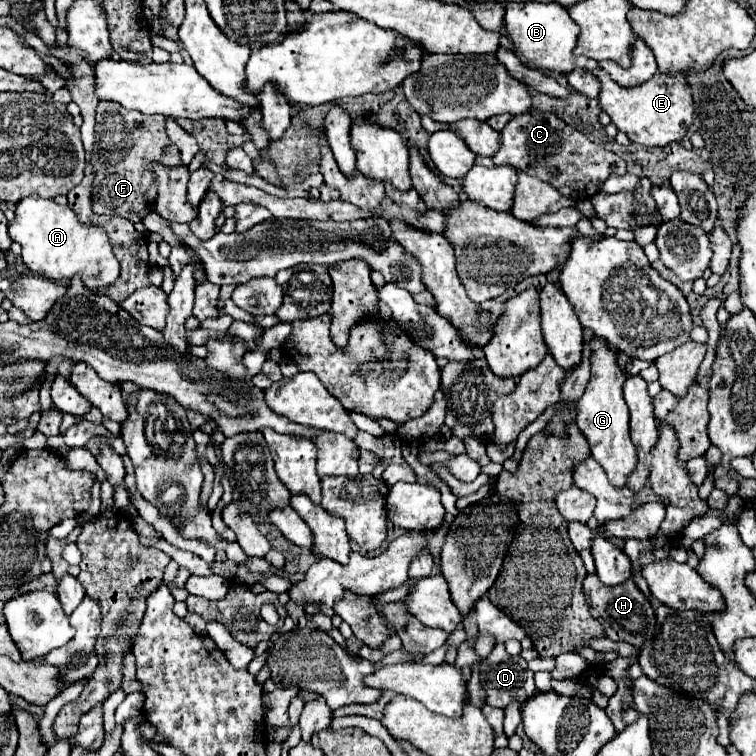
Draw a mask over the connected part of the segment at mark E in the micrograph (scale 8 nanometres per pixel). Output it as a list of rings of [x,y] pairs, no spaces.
[[[602,67],[596,69],[596,77],[600,79],[600,85],[602,85],[598,95],[598,103],[602,111],[610,115],[612,123],[620,131],[624,131],[632,143],[662,147],[662,145],[680,141],[686,135],[692,123],[694,107],[692,107],[690,87],[682,73],[674,73],[674,75],[656,73],[652,79],[636,87],[618,85],[616,81],[610,79],[610,75]]]

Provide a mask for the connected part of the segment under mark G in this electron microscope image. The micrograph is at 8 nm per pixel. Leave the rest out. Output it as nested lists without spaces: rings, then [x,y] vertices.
[[[594,339],[592,341],[592,379],[588,383],[586,393],[576,403],[576,425],[586,435],[592,457],[604,467],[608,479],[612,485],[622,487],[626,485],[626,477],[632,473],[636,465],[636,449],[628,435],[628,407],[622,397],[622,385],[626,381],[626,375],[616,365],[616,353],[608,349],[606,341]]]

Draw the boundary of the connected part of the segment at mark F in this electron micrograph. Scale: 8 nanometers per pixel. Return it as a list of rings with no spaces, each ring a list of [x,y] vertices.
[[[100,101],[96,109],[96,141],[94,141],[94,171],[96,179],[92,185],[94,213],[98,215],[120,215],[138,223],[146,213],[152,211],[156,189],[150,173],[152,161],[160,159],[164,165],[180,165],[180,153],[168,141],[164,133],[162,115],[144,115],[128,111],[116,103]]]

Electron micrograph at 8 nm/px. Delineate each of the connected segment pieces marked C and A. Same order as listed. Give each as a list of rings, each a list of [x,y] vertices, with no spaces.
[[[522,113],[514,115],[506,127],[500,131],[502,143],[498,153],[492,157],[496,165],[512,165],[514,169],[526,171],[540,181],[556,187],[564,197],[572,201],[590,199],[598,193],[600,185],[610,175],[624,175],[626,163],[602,145],[592,143],[578,129],[566,125],[554,113]]]
[[[24,197],[16,205],[16,219],[8,223],[8,231],[12,241],[18,241],[22,245],[22,261],[30,271],[34,271],[40,277],[52,279],[52,281],[72,281],[76,275],[82,279],[84,287],[92,293],[100,293],[114,285],[114,281],[120,275],[120,265],[114,255],[114,245],[100,225],[86,225],[78,221],[78,215],[68,205],[58,205],[52,199],[44,197]]]

